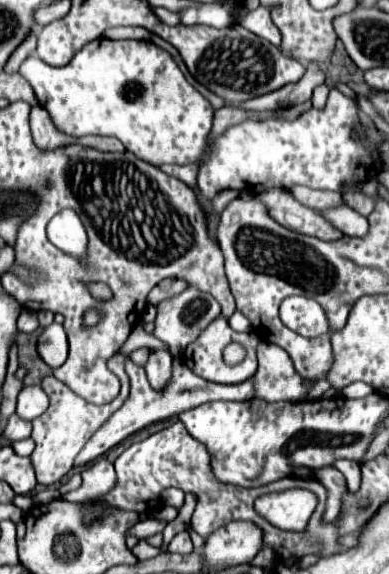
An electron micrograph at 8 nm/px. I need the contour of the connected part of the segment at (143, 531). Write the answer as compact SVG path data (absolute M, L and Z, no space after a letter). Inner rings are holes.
M147 518L143 522L139 522L137 526L133 526L131 534L137 538L149 538L153 534L163 532L163 528L167 526L167 520L157 520L157 518Z

